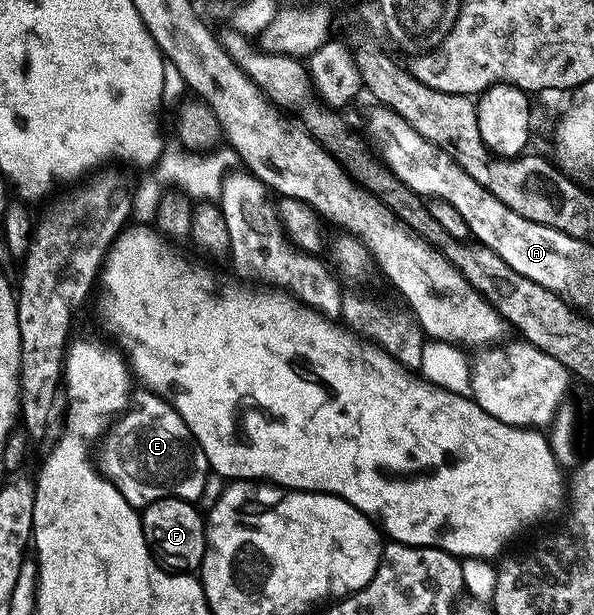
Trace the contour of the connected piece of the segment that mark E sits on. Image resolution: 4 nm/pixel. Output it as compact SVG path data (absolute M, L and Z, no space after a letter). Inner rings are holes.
M141 392L133 394L128 408L101 438L102 450L99 453L97 450L96 461L102 476L135 507L145 507L165 497L197 502L197 497L206 489L206 480L212 477L204 451L194 440L184 419L180 419L178 412L165 399L157 393Z

